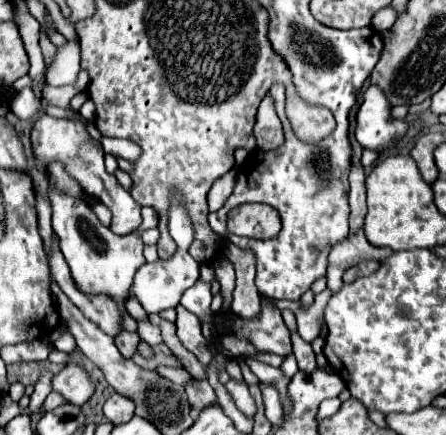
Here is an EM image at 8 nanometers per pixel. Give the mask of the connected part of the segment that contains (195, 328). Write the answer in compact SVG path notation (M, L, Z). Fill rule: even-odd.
M177 305L175 309L177 309L177 321L175 321L177 337L181 339L181 343L187 351L197 355L207 366L212 361L214 353L209 349L209 341L201 335L201 323L199 323L197 315L189 313L183 305Z

